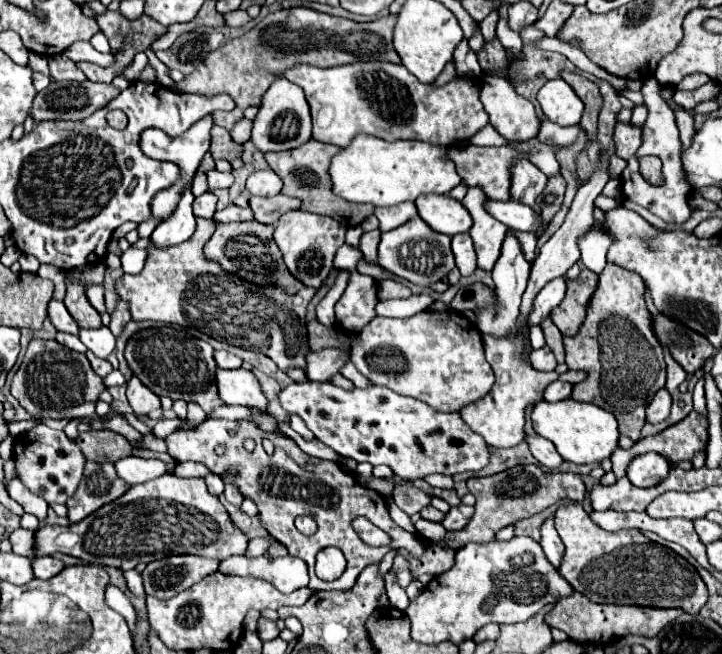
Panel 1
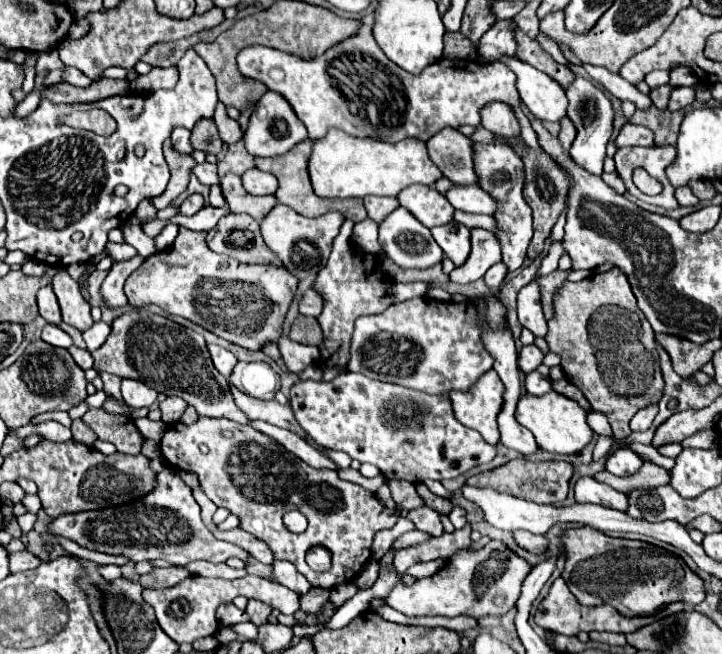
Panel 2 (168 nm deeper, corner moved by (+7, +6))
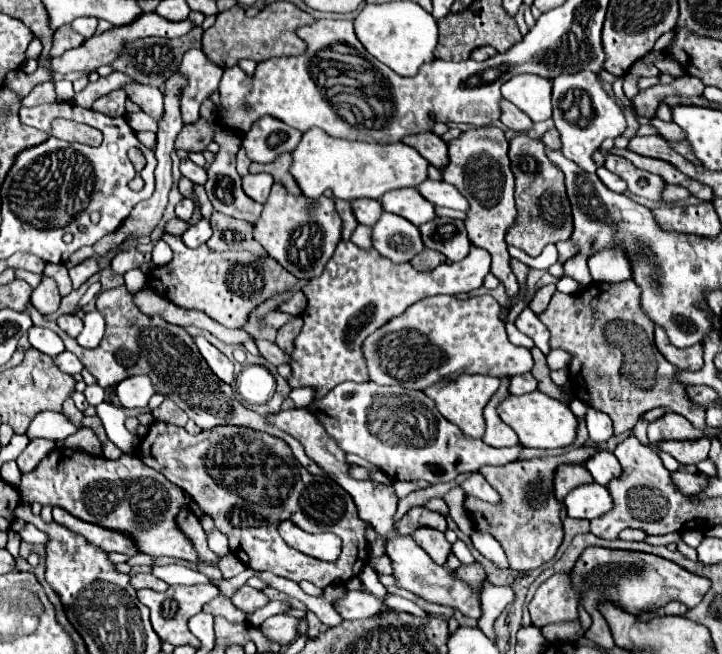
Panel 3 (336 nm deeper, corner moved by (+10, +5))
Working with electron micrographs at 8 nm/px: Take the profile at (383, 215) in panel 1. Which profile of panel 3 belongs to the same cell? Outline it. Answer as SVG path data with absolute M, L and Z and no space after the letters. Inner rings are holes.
M360 198L360 200L352 200L350 204L352 204L352 212L354 212L356 220L364 226L374 226L382 214L382 206L378 200Z

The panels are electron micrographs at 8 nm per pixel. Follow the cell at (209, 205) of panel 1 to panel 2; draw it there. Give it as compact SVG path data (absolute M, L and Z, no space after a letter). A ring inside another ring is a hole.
M193 193L181 203L181 213L183 215L195 215L199 209L203 209L203 195Z

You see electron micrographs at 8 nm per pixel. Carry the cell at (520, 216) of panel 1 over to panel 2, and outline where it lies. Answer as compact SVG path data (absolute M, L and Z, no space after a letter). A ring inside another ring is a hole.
M455 185L453 189L449 189L445 193L445 197L449 199L449 203L459 209L459 211L467 211L467 213L485 213L485 215L495 215L499 203L487 193L481 191L481 187L477 185Z

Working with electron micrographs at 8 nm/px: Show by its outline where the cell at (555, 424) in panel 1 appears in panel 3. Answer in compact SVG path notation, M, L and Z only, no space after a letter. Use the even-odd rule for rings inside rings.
M540 390L524 396L508 396L498 404L496 410L500 420L518 434L520 444L526 448L564 448L576 438L576 416L568 404L550 398Z

